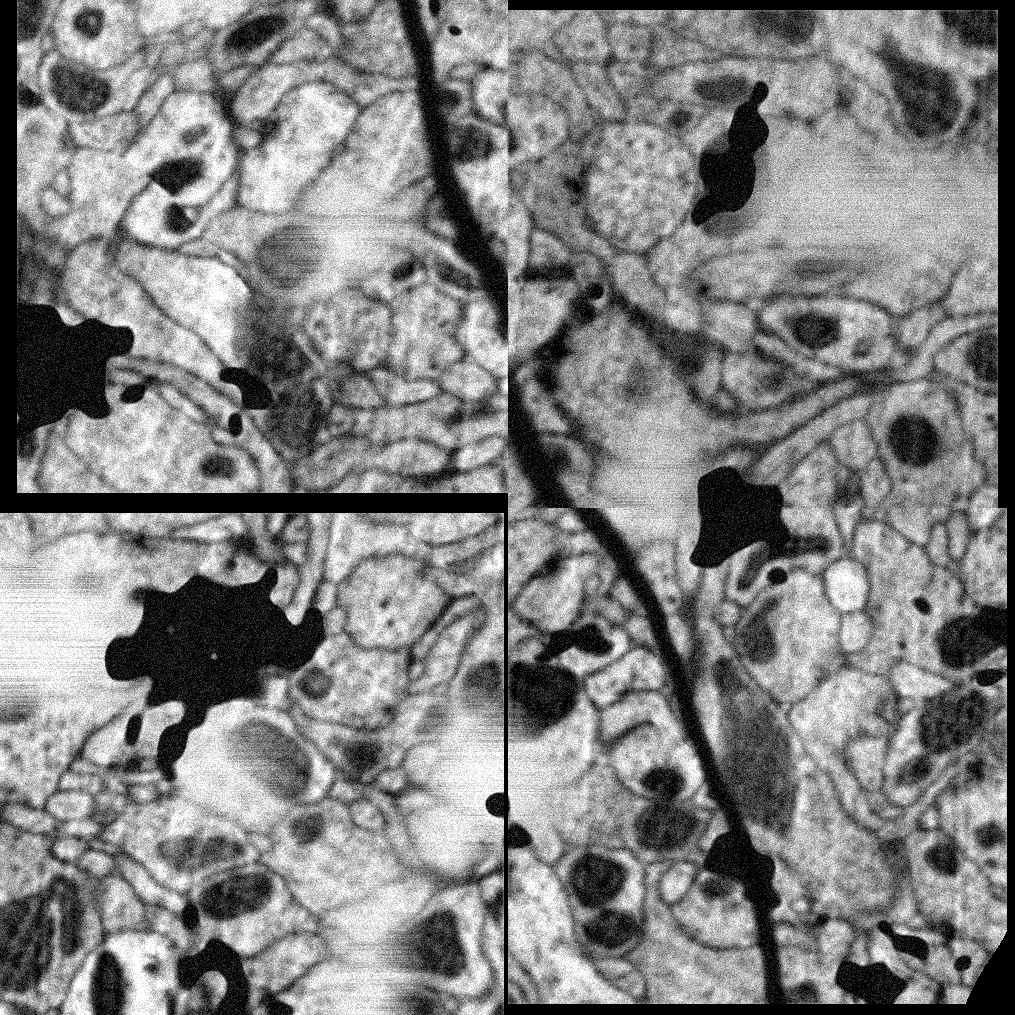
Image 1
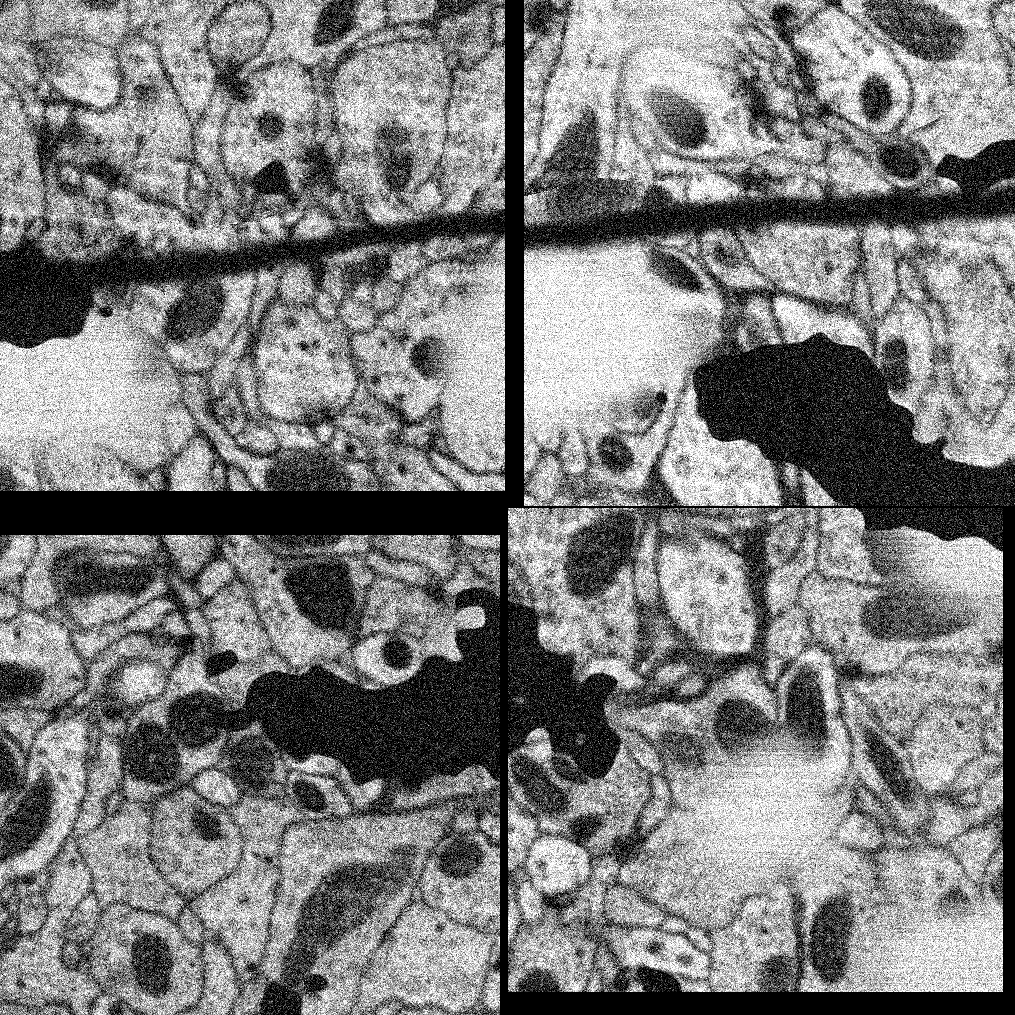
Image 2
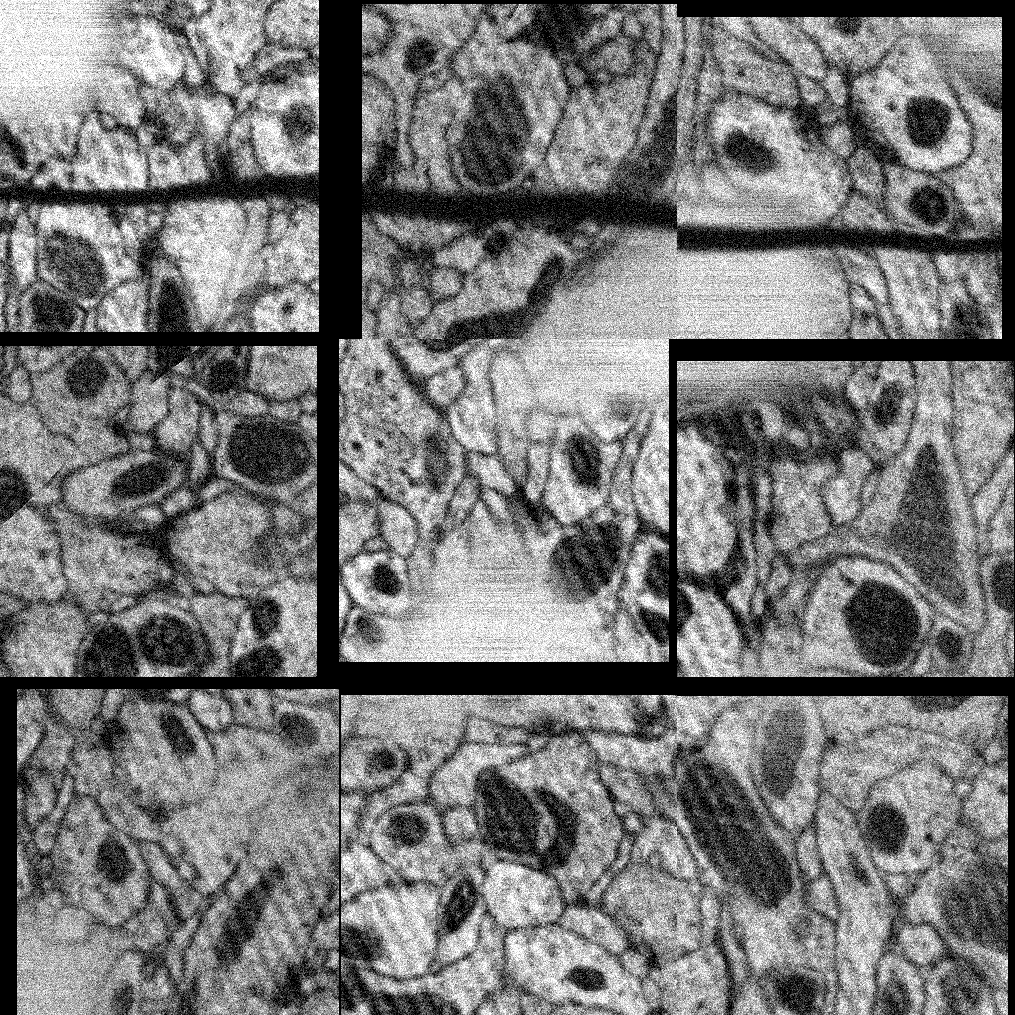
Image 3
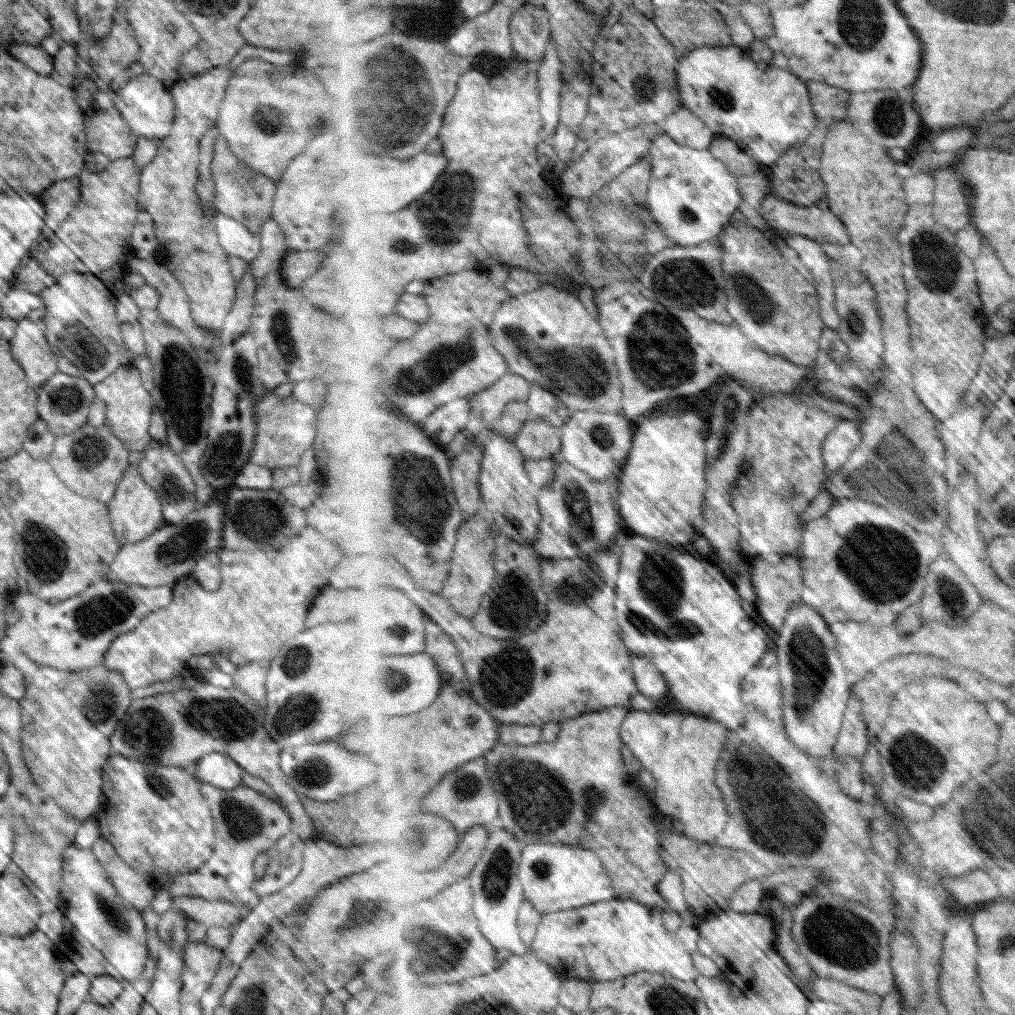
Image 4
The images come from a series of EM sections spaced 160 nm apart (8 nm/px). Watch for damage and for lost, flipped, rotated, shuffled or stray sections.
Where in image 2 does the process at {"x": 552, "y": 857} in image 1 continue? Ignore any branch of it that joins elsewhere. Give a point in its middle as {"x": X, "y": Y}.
{"x": 238, "y": 634}

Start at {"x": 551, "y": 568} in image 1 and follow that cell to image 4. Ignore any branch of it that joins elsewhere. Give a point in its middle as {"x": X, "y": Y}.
{"x": 333, "y": 606}

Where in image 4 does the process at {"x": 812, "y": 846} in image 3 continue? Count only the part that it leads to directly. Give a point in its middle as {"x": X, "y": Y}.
{"x": 850, "y": 778}

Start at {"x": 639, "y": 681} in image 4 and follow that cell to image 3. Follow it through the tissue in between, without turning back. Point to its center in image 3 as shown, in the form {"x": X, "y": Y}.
{"x": 633, "y": 651}

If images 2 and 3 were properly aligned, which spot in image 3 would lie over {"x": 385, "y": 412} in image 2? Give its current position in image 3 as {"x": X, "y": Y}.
{"x": 387, "y": 376}

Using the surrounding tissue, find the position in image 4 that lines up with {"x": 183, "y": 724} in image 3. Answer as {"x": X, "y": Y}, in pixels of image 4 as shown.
{"x": 186, "y": 793}

